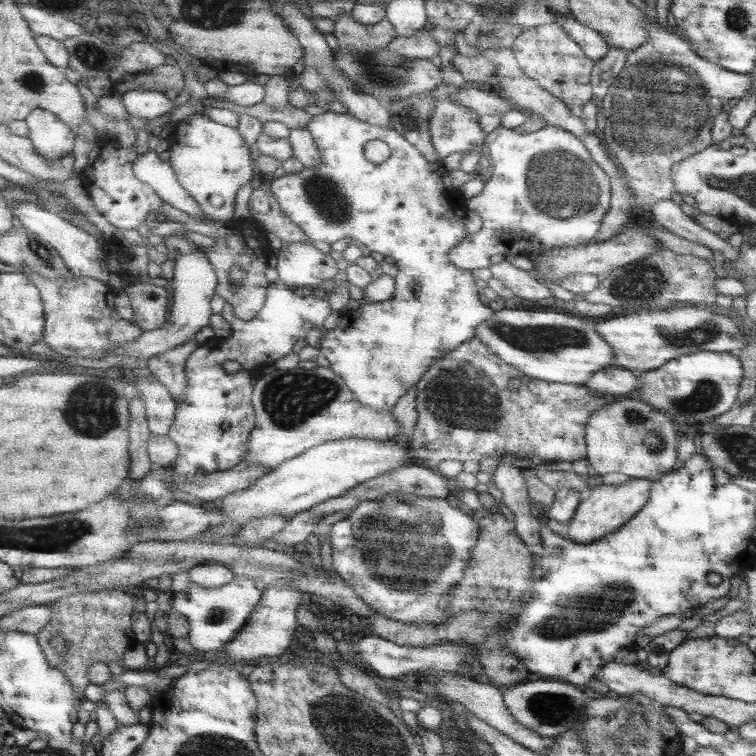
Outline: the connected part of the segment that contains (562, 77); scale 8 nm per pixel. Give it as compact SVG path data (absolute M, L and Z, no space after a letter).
M561 24L539 26L537 30L521 34L517 42L511 46L511 50L515 52L521 70L529 78L533 78L535 82L539 82L541 88L549 90L551 94L567 102L567 106L573 108L575 112L581 112L581 108L587 102L595 100L595 90L591 86L591 80L597 62L585 54L583 46L575 38L571 38L571 34L567 34L567 30L563 30Z

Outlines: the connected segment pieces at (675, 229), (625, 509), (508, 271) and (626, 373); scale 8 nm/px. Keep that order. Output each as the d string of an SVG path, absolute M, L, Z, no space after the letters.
M659 200L655 206L651 206L651 214L655 218L655 222L665 228L667 232L687 240L687 242L693 242L697 246L703 246L703 248L709 248L713 254L719 252L723 256L723 260L729 260L729 262L735 262L739 260L741 256L741 248L731 248L727 244L725 238L713 234L713 232L707 232L705 228L701 228L699 224L693 222L691 216L685 216L677 204L673 204L671 200Z
M633 478L621 486L593 488L593 494L579 504L579 510L569 524L567 538L571 538L577 544L595 544L607 538L609 534L617 534L647 506L651 488L653 488L651 480L633 480Z
M499 262L499 264L489 264L493 278L497 278L505 288L509 288L517 298L525 300L525 302L545 302L549 298L553 298L551 290L547 288L547 284L541 284L535 280L535 276L531 276L525 270L519 270L517 266L513 266L511 262Z
M611 366L611 368L603 368L595 376L591 376L591 380L585 386L589 386L599 396L623 398L629 392L639 388L639 376L631 370Z

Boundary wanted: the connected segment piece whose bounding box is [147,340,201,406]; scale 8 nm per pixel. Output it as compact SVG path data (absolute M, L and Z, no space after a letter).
M189 342L185 346L179 346L173 352L161 354L159 358L151 358L147 364L147 372L157 376L161 384L165 384L165 388L173 394L173 398L177 400L177 404L187 404L185 402L185 392L189 388L189 378L187 378L187 360L193 356L193 352L197 352L201 346L199 342Z

